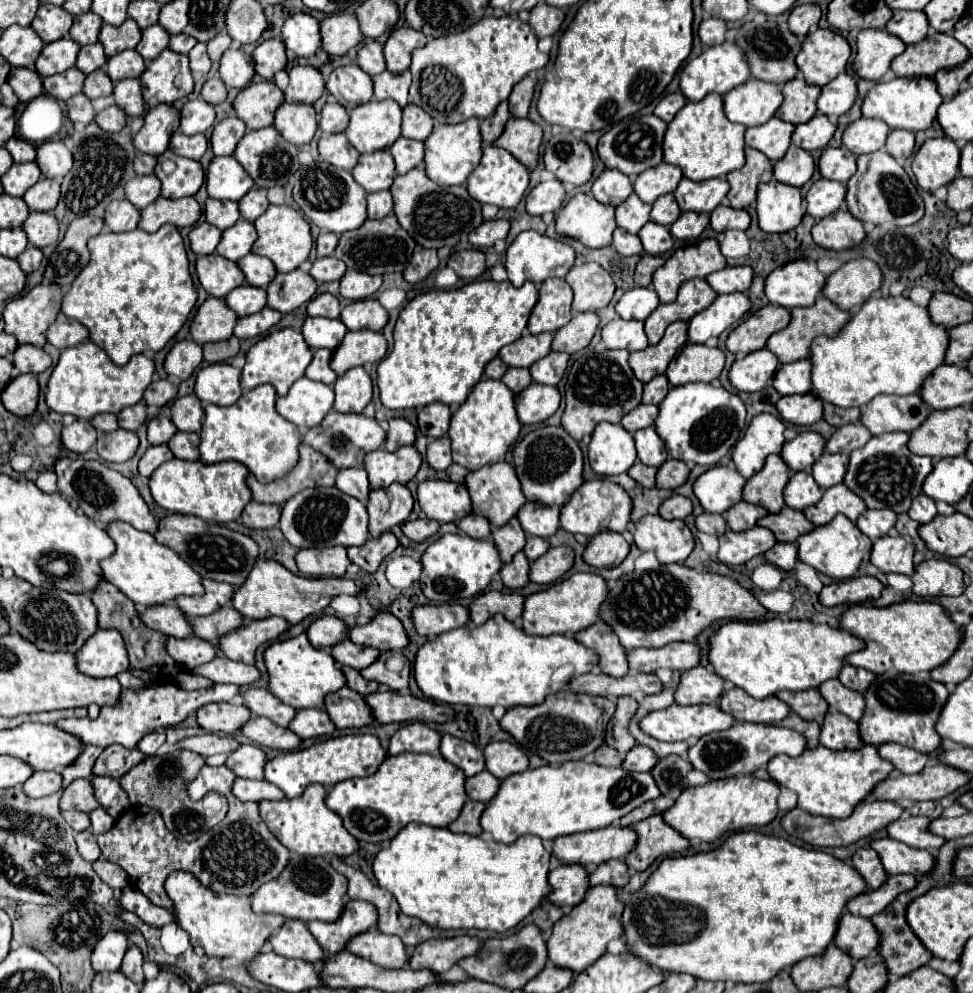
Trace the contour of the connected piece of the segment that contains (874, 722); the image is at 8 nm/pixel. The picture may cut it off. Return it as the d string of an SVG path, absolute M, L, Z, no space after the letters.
M887 671L877 675L877 679L869 685L865 693L865 715L859 723L861 739L869 745L883 745L883 743L901 743L921 753L933 753L941 747L941 737L935 731L937 717L949 699L949 691L943 683L933 681L929 673L897 673Z

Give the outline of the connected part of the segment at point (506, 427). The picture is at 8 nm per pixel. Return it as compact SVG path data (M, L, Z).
M481 379L479 383L475 383L465 403L461 403L451 417L451 457L455 463L467 467L469 471L489 463L497 463L505 457L507 449L519 439L519 431L521 423L515 415L513 391L503 381Z

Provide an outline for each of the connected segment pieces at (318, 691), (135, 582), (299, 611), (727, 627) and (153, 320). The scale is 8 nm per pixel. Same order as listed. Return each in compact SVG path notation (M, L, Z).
M297 635L287 641L275 641L265 651L265 665L269 671L269 691L283 703L299 709L323 707L323 701L329 693L345 687L345 675L339 663L331 657L329 651L313 649L307 635Z
M115 521L107 527L109 537L117 543L117 553L101 563L105 579L113 583L139 607L153 607L173 601L179 595L201 595L201 575L191 569L173 549L155 541L153 535L133 529L129 523Z
M259 559L247 577L247 581L235 591L233 607L247 619L267 619L279 615L287 619L291 625L301 623L309 615L321 615L333 597L337 595L359 595L361 587L353 579L345 577L299 577L293 575L277 561Z
M781 617L757 623L729 621L711 637L709 661L725 681L745 689L755 699L765 699L785 689L817 689L823 681L837 679L845 665L845 657L863 647L863 639L825 623Z
M163 225L155 233L147 233L141 229L133 229L127 233L105 231L89 239L89 251L91 261L71 283L69 291L65 293L61 311L67 317L83 323L89 329L89 339L99 345L107 353L107 357L113 359L115 365L125 365L133 355L147 349L161 351L167 341L183 327L197 301L197 291L193 287L189 259L179 229L173 225Z

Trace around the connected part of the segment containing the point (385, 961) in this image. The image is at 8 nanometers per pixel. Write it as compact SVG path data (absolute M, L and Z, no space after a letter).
M369 929L367 933L353 937L347 943L347 951L351 951L357 957L369 959L385 969L401 969L409 963L403 941L395 935L383 935L377 929Z

